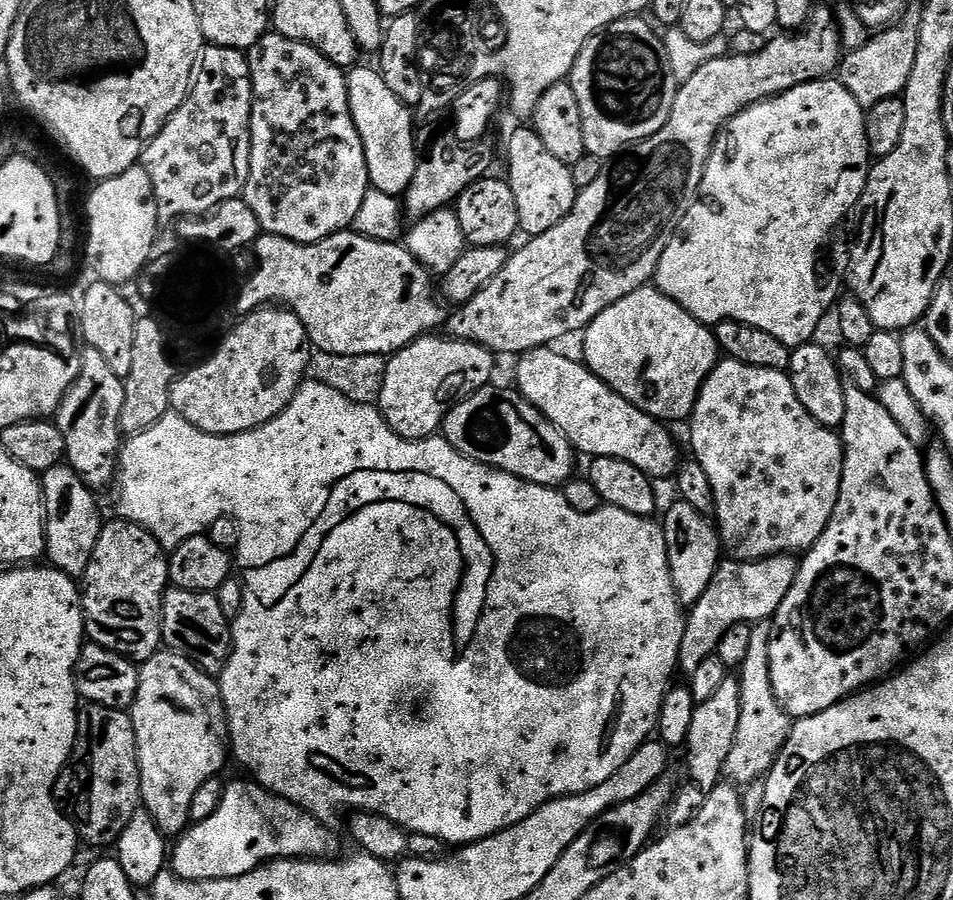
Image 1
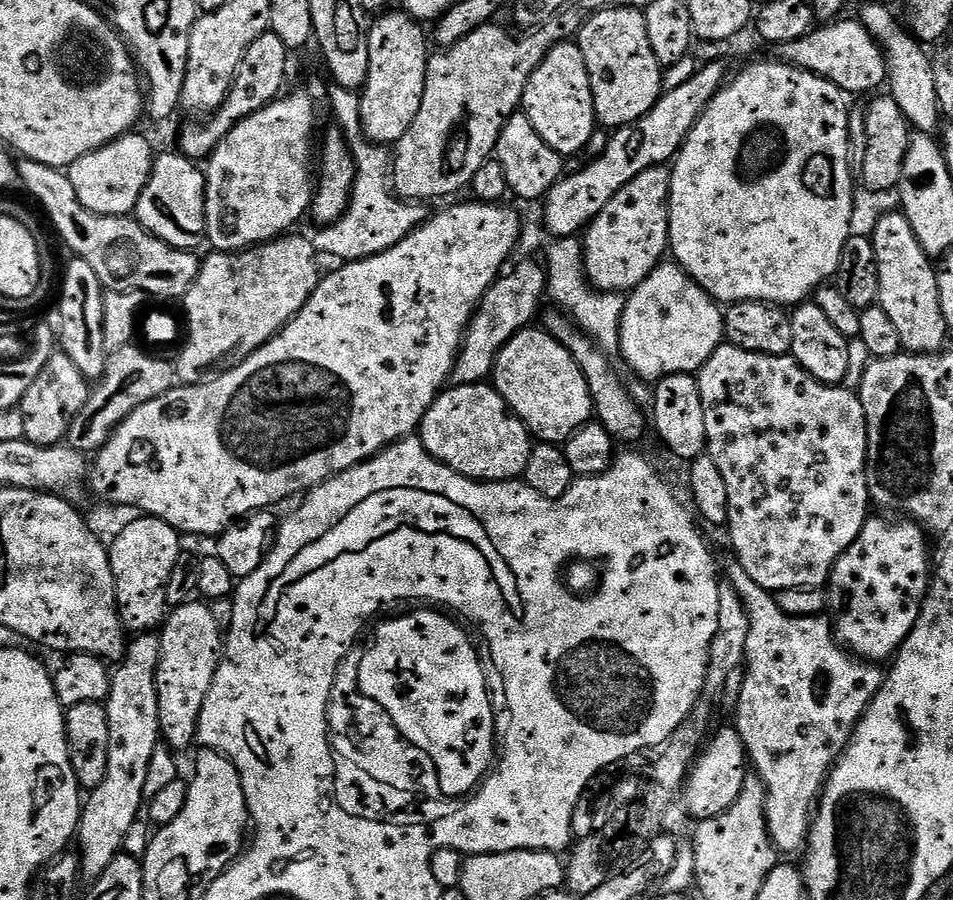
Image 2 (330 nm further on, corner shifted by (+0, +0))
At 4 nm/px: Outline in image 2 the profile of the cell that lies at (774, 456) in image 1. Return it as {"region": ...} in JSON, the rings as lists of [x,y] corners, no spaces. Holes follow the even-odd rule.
{"region":[[[730,343],[721,344],[710,359],[701,366],[698,379],[702,394],[702,410],[706,414],[706,438],[708,451],[706,455],[714,458],[718,471],[726,481],[726,490],[730,497],[730,514],[726,531],[732,543],[734,558],[766,591],[779,594],[795,588],[823,589],[828,583],[828,575],[838,562],[838,558],[858,538],[862,526],[870,515],[870,497],[866,482],[866,458],[868,457],[868,431],[866,430],[866,414],[862,410],[862,402],[851,387],[823,384],[799,364],[792,355],[767,356],[742,350]]]}

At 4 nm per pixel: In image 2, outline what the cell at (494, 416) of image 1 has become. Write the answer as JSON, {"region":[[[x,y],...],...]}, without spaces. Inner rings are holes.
{"region":[[[488,382],[445,387],[430,406],[430,410],[426,410],[418,429],[418,439],[438,462],[477,482],[520,480],[534,447],[534,437],[528,427],[512,413],[512,408],[504,401],[502,394]]]}

